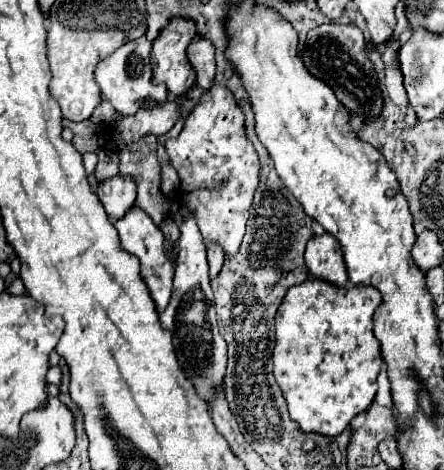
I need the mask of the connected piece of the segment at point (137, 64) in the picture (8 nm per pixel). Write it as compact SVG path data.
M139 37L135 41L125 43L117 51L113 51L109 57L99 61L99 65L95 69L95 81L101 87L103 99L107 99L121 115L133 115L143 107L143 103L165 101L165 97L167 97L167 89L157 89L155 83L151 81L153 67L151 67L149 53L151 53L151 43L145 37Z

